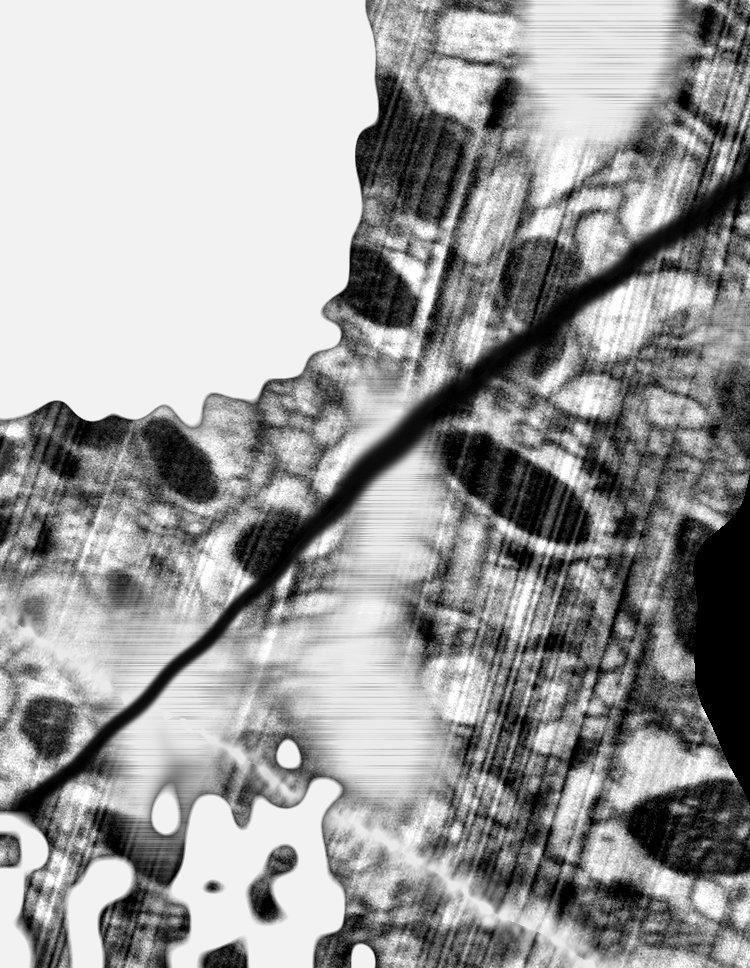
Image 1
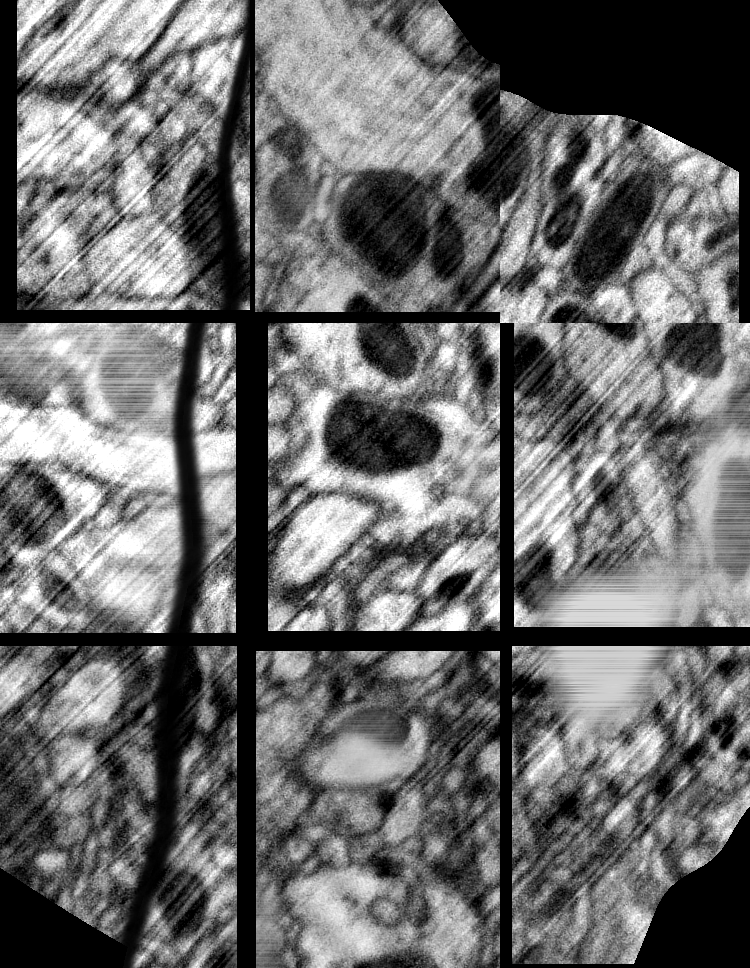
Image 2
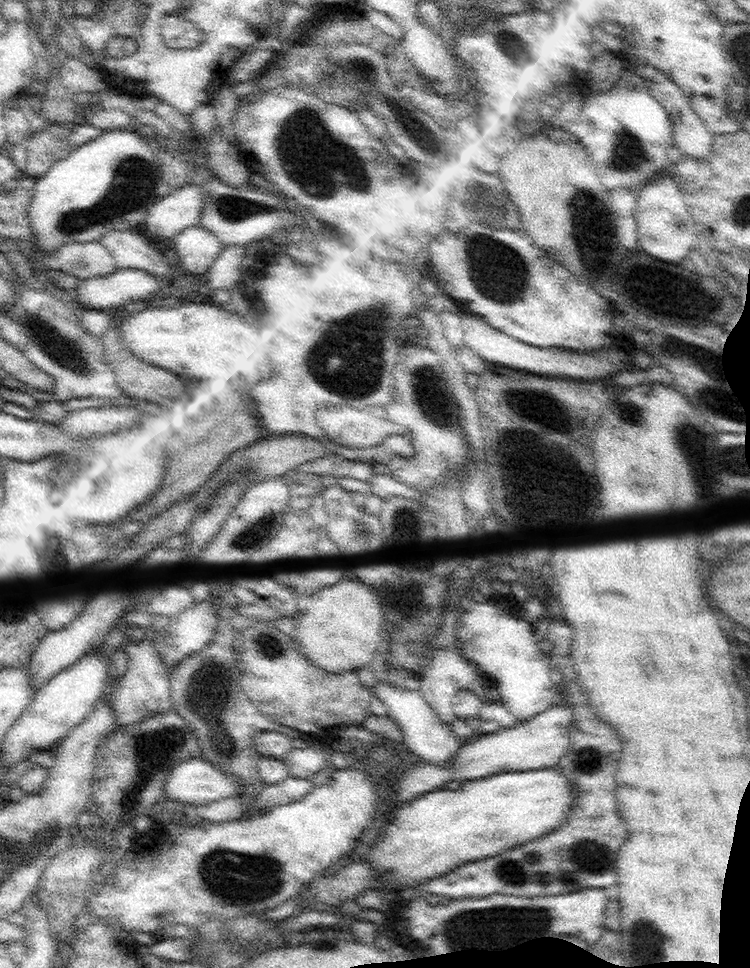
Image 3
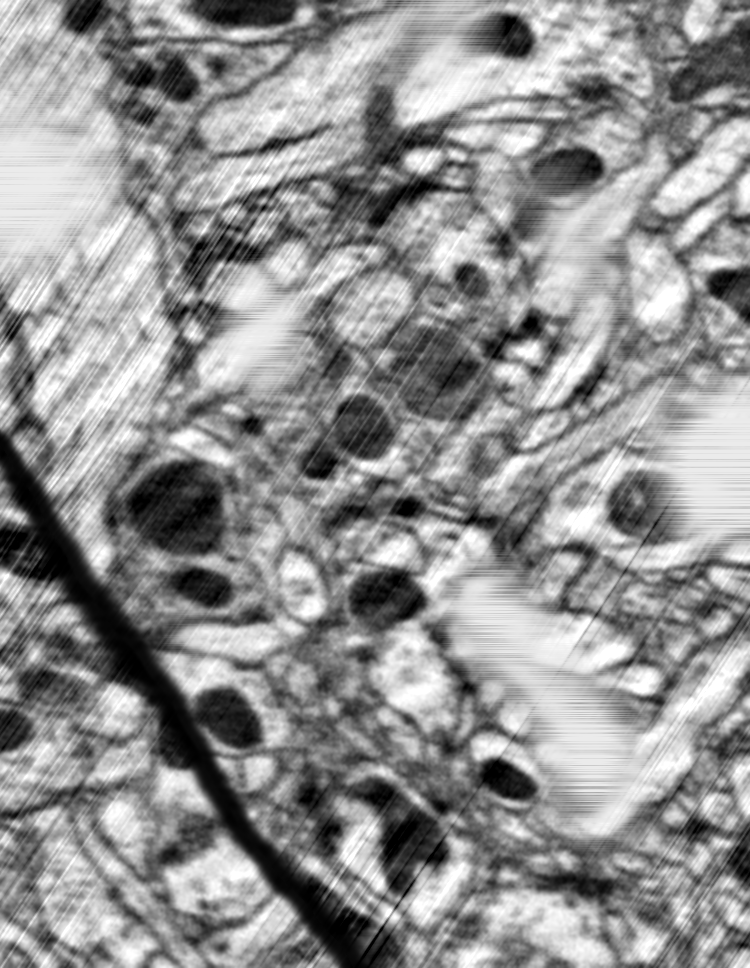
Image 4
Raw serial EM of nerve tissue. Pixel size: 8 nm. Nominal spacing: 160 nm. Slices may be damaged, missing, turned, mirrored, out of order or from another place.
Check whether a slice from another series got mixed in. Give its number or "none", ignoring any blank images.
none

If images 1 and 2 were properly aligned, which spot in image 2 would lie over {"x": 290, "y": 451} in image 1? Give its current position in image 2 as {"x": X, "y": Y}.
{"x": 300, "y": 397}

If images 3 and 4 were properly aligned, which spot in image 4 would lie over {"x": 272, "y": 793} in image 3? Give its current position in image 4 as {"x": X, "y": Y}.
{"x": 464, "y": 124}

